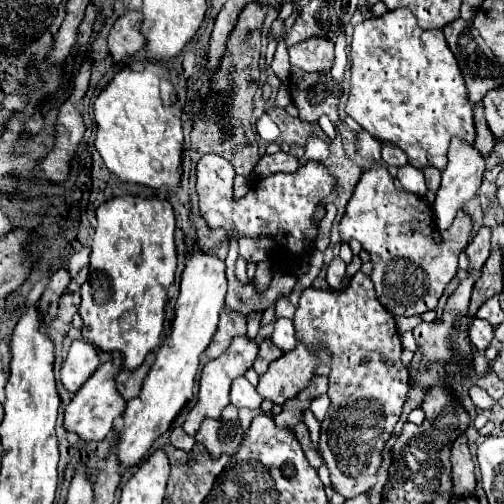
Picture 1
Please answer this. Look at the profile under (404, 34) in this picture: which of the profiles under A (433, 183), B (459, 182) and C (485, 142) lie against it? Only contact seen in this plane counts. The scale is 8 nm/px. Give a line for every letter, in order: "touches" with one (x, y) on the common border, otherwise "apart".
A: touches (432, 166)
B: touches (449, 147)
C: touches (474, 124)

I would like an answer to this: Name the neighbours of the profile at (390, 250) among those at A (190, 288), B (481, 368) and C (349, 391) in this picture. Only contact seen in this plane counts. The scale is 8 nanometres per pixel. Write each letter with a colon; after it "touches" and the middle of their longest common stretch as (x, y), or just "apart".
A: apart
B: apart
C: touches (379, 299)

